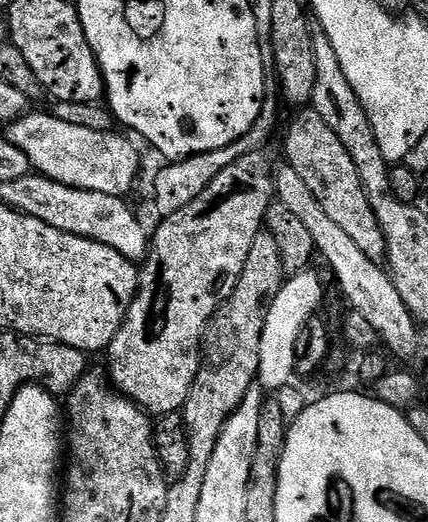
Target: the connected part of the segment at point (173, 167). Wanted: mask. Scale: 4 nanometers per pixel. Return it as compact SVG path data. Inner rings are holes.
M266 75L263 111L260 112L258 120L255 120L255 124L252 125L251 132L245 133L234 144L216 149L215 152L197 154L195 157L166 163L165 167L156 174L153 182L153 196L155 198L155 208L159 212L158 215L160 217L169 217L174 215L175 212L181 211L187 204L191 204L191 201L195 200L195 197L199 196L200 192L205 191L207 184L224 168L233 164L235 160L239 160L241 156L249 155L253 151L262 149L277 124L279 104L281 105L281 97L276 75Z

